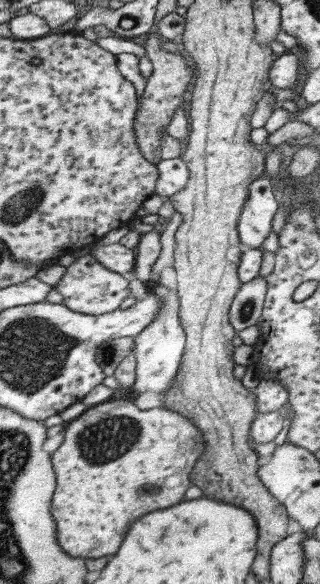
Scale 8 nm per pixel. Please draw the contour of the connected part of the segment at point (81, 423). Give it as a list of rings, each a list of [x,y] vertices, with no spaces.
[[[107,400],[107,402],[91,406],[81,413],[79,417],[65,423],[64,430],[63,443],[59,445],[59,449],[50,455],[51,463],[53,463],[53,471],[55,471],[55,477],[57,477],[57,487],[55,487],[53,501],[51,501],[51,515],[55,517],[59,547],[65,553],[69,553],[71,557],[91,557],[91,559],[97,559],[97,557],[103,557],[103,555],[113,555],[117,551],[119,543],[123,541],[123,537],[125,537],[131,521],[135,521],[137,517],[149,513],[151,509],[163,509],[167,505],[175,505],[183,501],[185,491],[191,486],[191,469],[193,469],[195,461],[199,459],[199,456],[206,449],[202,432],[196,429],[188,419],[176,413],[175,410],[169,410],[161,406],[141,410],[137,409],[137,406],[132,401],[127,400]]]

